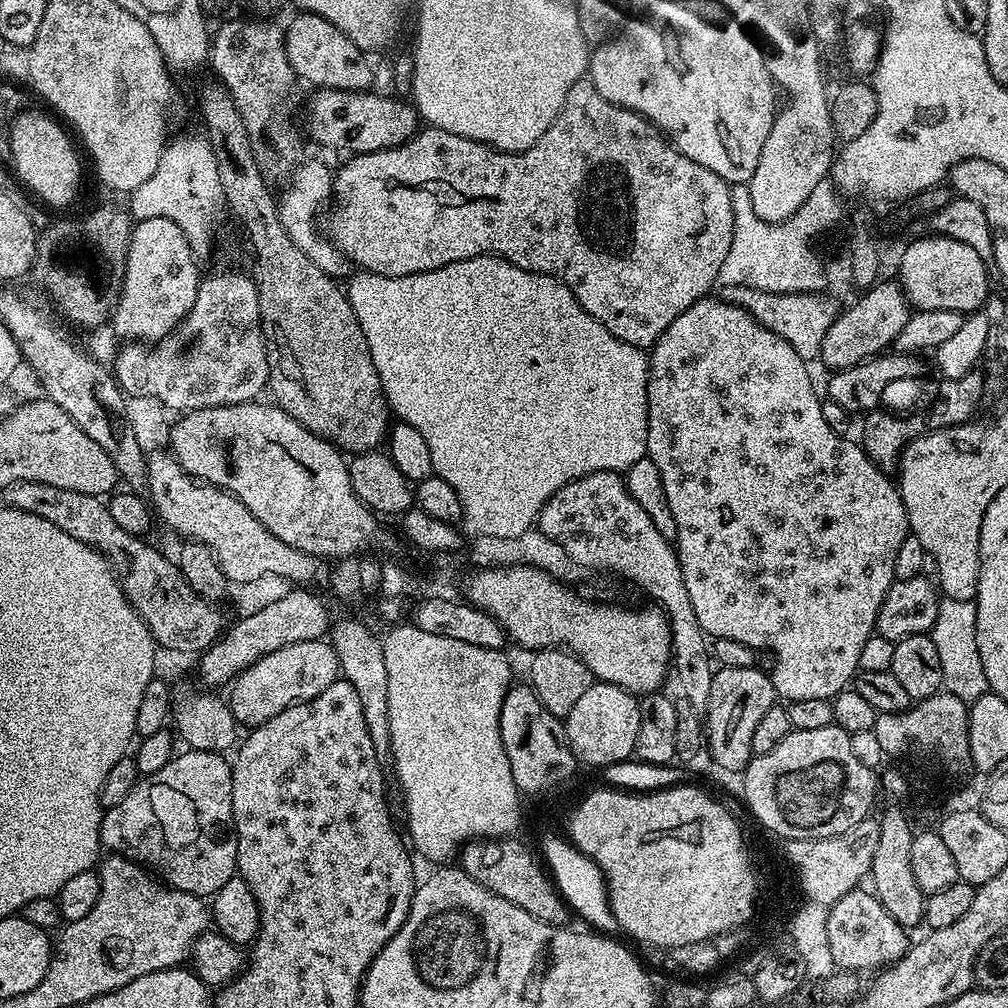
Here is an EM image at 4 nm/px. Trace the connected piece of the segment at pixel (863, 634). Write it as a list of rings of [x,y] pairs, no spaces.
[[[705,298],[705,299],[703,299],[703,300],[696,300],[696,301],[694,301],[694,302],[693,302],[693,303],[692,303],[692,305],[691,305],[691,306],[689,306],[689,307],[688,307],[688,308],[687,308],[687,309],[686,309],[686,311],[684,311],[684,312],[683,312],[683,313],[682,313],[682,314],[678,314],[678,318],[674,318],[674,322],[670,322],[670,326],[666,326],[666,330],[665,330],[665,331],[664,331],[664,332],[663,332],[663,334],[661,334],[661,336],[659,336],[659,337],[658,337],[658,339],[656,339],[656,343],[655,343],[655,344],[653,344],[653,345],[652,345],[652,347],[651,347],[651,349],[650,349],[650,355],[649,355],[649,357],[648,357],[648,455],[647,455],[647,459],[650,459],[650,460],[652,460],[652,461],[653,461],[653,462],[654,462],[654,466],[658,466],[658,470],[659,470],[659,471],[660,471],[660,473],[661,473],[661,474],[662,474],[662,490],[666,490],[666,502],[670,502],[670,514],[674,514],[674,522],[675,522],[675,523],[676,523],[676,538],[675,538],[675,541],[674,541],[674,547],[675,547],[675,549],[676,549],[676,556],[677,556],[677,558],[678,558],[678,559],[679,559],[679,560],[680,560],[680,565],[681,565],[681,566],[682,566],[682,578],[683,578],[683,579],[684,579],[684,581],[685,581],[685,582],[686,582],[686,594],[690,594],[690,603],[692,603],[692,604],[693,604],[693,605],[694,605],[694,614],[698,614],[698,622],[699,622],[699,623],[700,623],[700,625],[701,625],[701,626],[703,626],[703,627],[704,627],[704,631],[705,631],[705,633],[707,633],[707,635],[708,635],[708,636],[709,636],[709,637],[712,637],[712,638],[719,638],[719,637],[721,637],[721,636],[731,636],[731,637],[733,637],[733,638],[750,638],[750,643],[751,643],[751,645],[752,645],[752,647],[753,647],[753,648],[755,648],[755,649],[757,649],[757,650],[763,650],[763,648],[765,648],[765,650],[766,650],[766,651],[768,651],[768,652],[773,652],[773,654],[774,654],[774,655],[776,655],[776,669],[774,669],[774,670],[773,670],[773,669],[771,669],[771,672],[770,672],[770,675],[771,675],[771,677],[772,677],[772,685],[774,685],[774,686],[775,686],[775,687],[776,687],[776,694],[777,694],[777,697],[779,697],[779,699],[780,699],[780,700],[781,700],[781,701],[784,701],[784,702],[791,702],[791,701],[794,701],[794,700],[801,700],[801,699],[802,699],[802,698],[822,698],[822,699],[823,699],[823,700],[831,700],[831,699],[832,699],[832,697],[834,697],[834,696],[836,696],[836,695],[837,695],[837,694],[839,694],[839,693],[840,693],[840,692],[843,692],[843,691],[845,691],[845,689],[847,689],[847,688],[848,688],[848,687],[849,687],[849,685],[851,685],[851,684],[852,684],[852,683],[853,683],[853,680],[854,680],[854,677],[855,677],[855,675],[856,675],[856,673],[857,673],[857,671],[858,671],[858,669],[859,669],[859,667],[860,667],[860,663],[859,663],[859,662],[858,662],[858,658],[859,658],[859,657],[860,657],[860,655],[861,655],[861,654],[862,654],[862,646],[863,646],[863,645],[865,645],[865,643],[866,643],[866,638],[870,638],[870,637],[871,637],[871,636],[872,636],[872,635],[873,635],[873,634],[874,634],[874,633],[875,633],[875,631],[876,631],[876,615],[877,615],[877,614],[878,614],[878,610],[879,610],[879,609],[880,609],[880,607],[881,607],[881,606],[882,606],[882,602],[883,602],[883,601],[884,601],[884,599],[885,599],[885,598],[886,598],[886,594],[887,594],[887,593],[888,593],[888,591],[889,591],[889,590],[890,590],[890,586],[891,586],[891,585],[892,585],[892,581],[893,581],[893,580],[895,580],[895,579],[896,579],[896,576],[895,576],[895,559],[896,559],[896,558],[897,558],[897,556],[898,556],[898,552],[899,552],[899,547],[900,547],[900,546],[902,546],[902,544],[903,544],[903,542],[904,542],[904,540],[905,540],[905,539],[907,539],[907,538],[908,538],[908,537],[909,537],[909,535],[910,535],[910,529],[909,529],[909,526],[908,526],[908,515],[907,515],[907,514],[906,514],[906,506],[905,506],[905,505],[904,505],[904,503],[903,503],[903,502],[902,502],[902,498],[901,498],[901,497],[900,497],[900,490],[899,490],[899,487],[897,487],[897,485],[896,485],[896,484],[895,484],[895,483],[894,483],[894,480],[893,480],[893,477],[892,477],[892,480],[891,480],[891,478],[890,478],[890,477],[888,477],[888,476],[891,476],[891,475],[889,475],[889,473],[888,473],[888,472],[887,472],[887,471],[885,471],[885,469],[882,469],[882,468],[879,468],[879,467],[878,467],[878,466],[877,466],[877,464],[876,464],[876,463],[875,463],[875,462],[874,462],[874,461],[873,461],[873,460],[871,460],[871,458],[870,458],[870,457],[868,457],[868,455],[867,455],[867,454],[865,454],[865,452],[864,452],[864,450],[863,450],[863,447],[861,447],[861,445],[860,445],[860,444],[859,444],[859,443],[856,443],[856,444],[851,444],[851,442],[850,442],[850,441],[848,441],[848,440],[844,440],[844,439],[848,439],[848,438],[845,438],[845,437],[844,437],[844,436],[843,436],[843,435],[841,435],[841,433],[839,433],[839,432],[835,432],[835,431],[834,431],[834,430],[830,430],[830,426],[829,426],[829,425],[827,425],[827,423],[826,423],[826,418],[822,418],[822,400],[821,400],[821,397],[820,397],[820,398],[818,398],[818,397],[816,397],[816,388],[815,388],[815,386],[814,386],[814,385],[812,385],[812,380],[811,380],[811,378],[810,378],[810,377],[808,377],[808,368],[807,368],[807,366],[806,366],[806,365],[804,365],[804,360],[803,360],[803,358],[802,358],[802,357],[800,357],[800,352],[799,352],[799,350],[798,350],[798,349],[796,349],[796,348],[795,348],[795,346],[794,346],[794,345],[795,345],[795,343],[793,343],[793,341],[792,341],[792,340],[784,340],[784,339],[782,339],[782,338],[781,338],[781,337],[780,337],[780,336],[779,336],[779,335],[778,335],[778,334],[774,334],[774,333],[773,333],[773,332],[771,332],[771,331],[770,331],[770,329],[769,329],[769,328],[767,328],[767,327],[766,327],[766,326],[762,326],[762,325],[761,325],[761,324],[759,324],[759,323],[758,323],[758,321],[757,321],[757,320],[755,320],[755,318],[754,318],[754,317],[753,317],[753,316],[751,316],[751,314],[749,314],[749,313],[748,313],[748,312],[747,312],[747,311],[746,311],[746,310],[745,310],[745,308],[739,308],[739,307],[738,307],[738,306],[734,306],[734,305],[733,305],[733,304],[727,304],[727,303],[726,303],[726,302],[725,302],[725,300],[724,300],[724,299],[722,299],[722,298],[716,298],[716,300],[712,300],[712,299],[713,299],[713,298]]]

